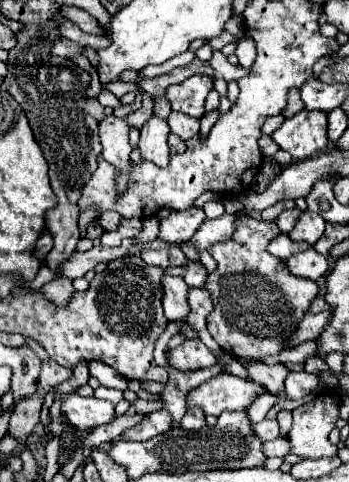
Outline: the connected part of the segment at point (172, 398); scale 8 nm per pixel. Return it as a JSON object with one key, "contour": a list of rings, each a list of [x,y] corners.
{"contour":[[[226,355],[224,359],[220,359],[220,363],[216,363],[216,365],[208,367],[208,369],[200,369],[200,373],[176,373],[176,371],[168,369],[170,379],[168,379],[168,383],[166,383],[166,389],[158,395],[158,399],[164,403],[164,409],[174,417],[174,421],[176,421],[176,423],[178,423],[178,421],[184,417],[184,413],[186,413],[186,399],[184,399],[184,397],[186,397],[186,393],[188,393],[190,389],[198,387],[200,383],[208,381],[210,377],[216,377],[218,373],[224,373],[224,371],[226,371],[226,359],[228,359],[228,355]]]}

